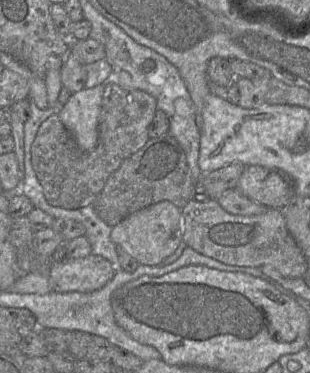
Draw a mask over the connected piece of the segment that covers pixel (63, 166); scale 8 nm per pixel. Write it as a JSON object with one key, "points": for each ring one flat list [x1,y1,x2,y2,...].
{"points":[[114,81,104,84,99,121,99,141,91,152,83,151,58,114,39,127,31,146,31,162,47,202,64,209,92,205,108,177,148,141,148,127,157,111,154,97,138,88,123,89]]}

